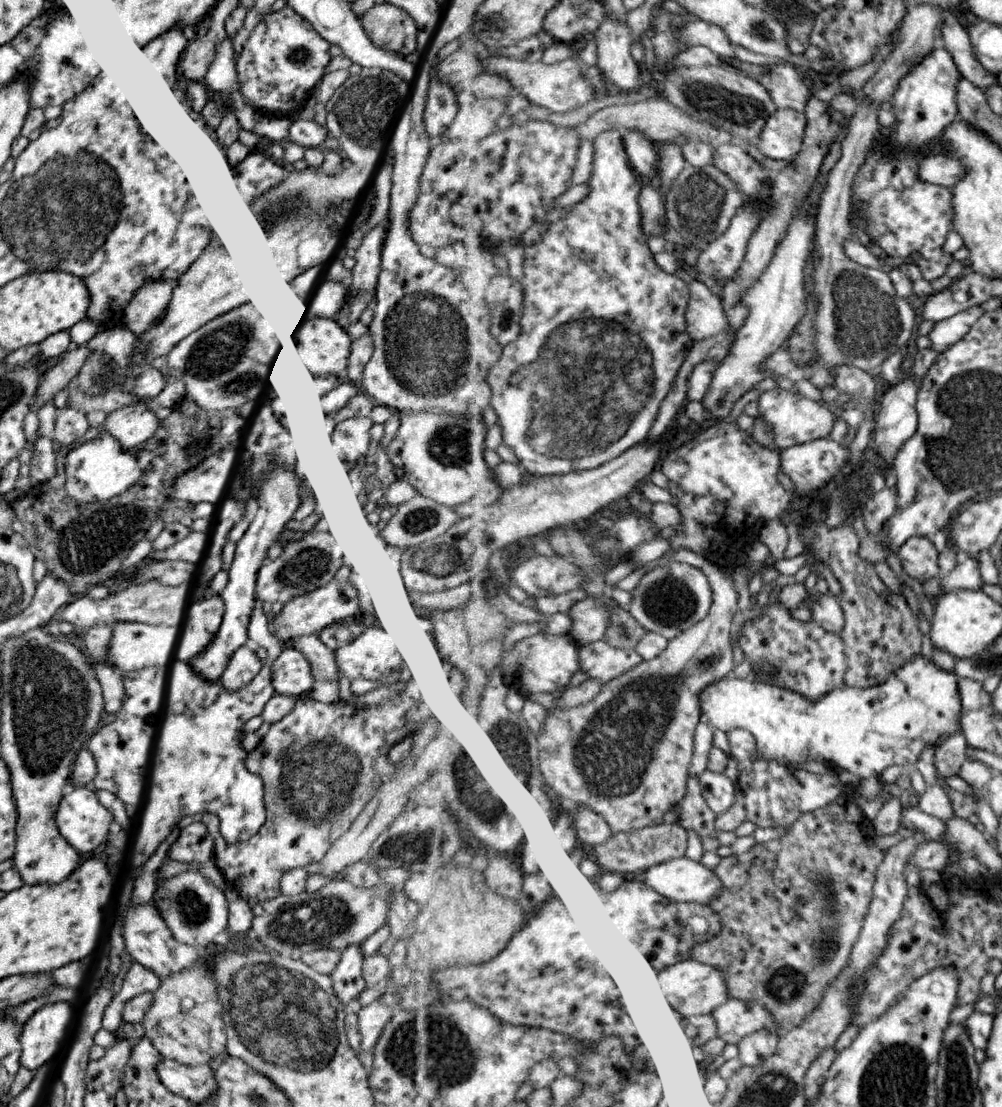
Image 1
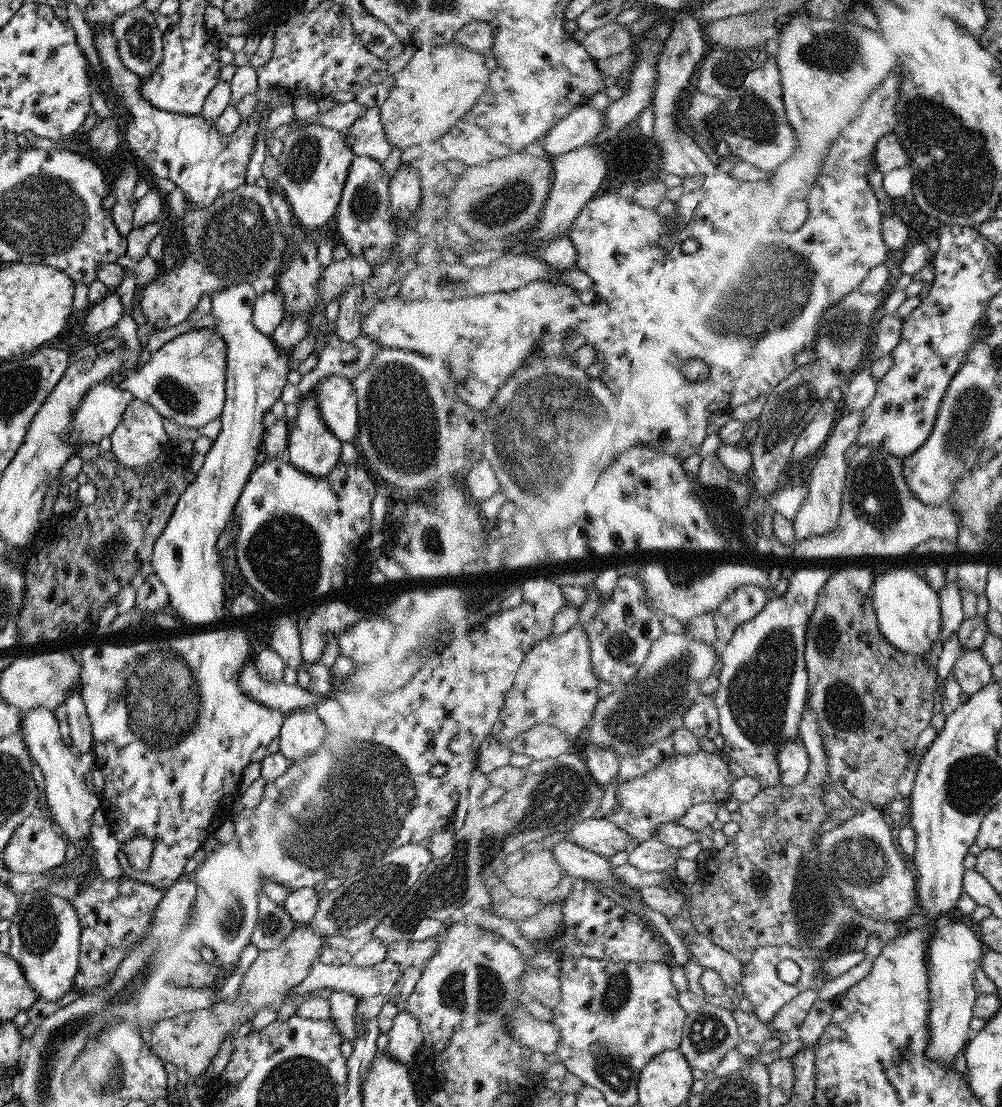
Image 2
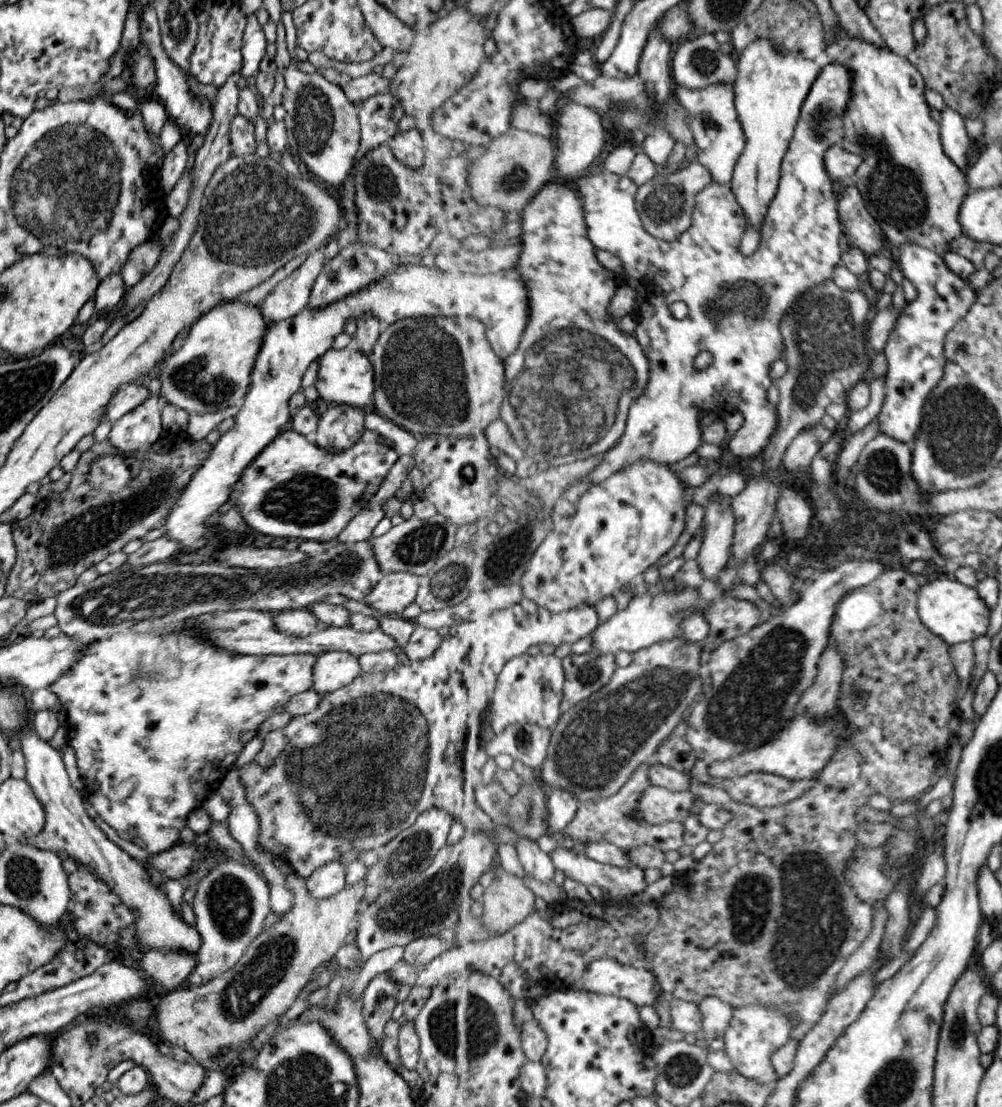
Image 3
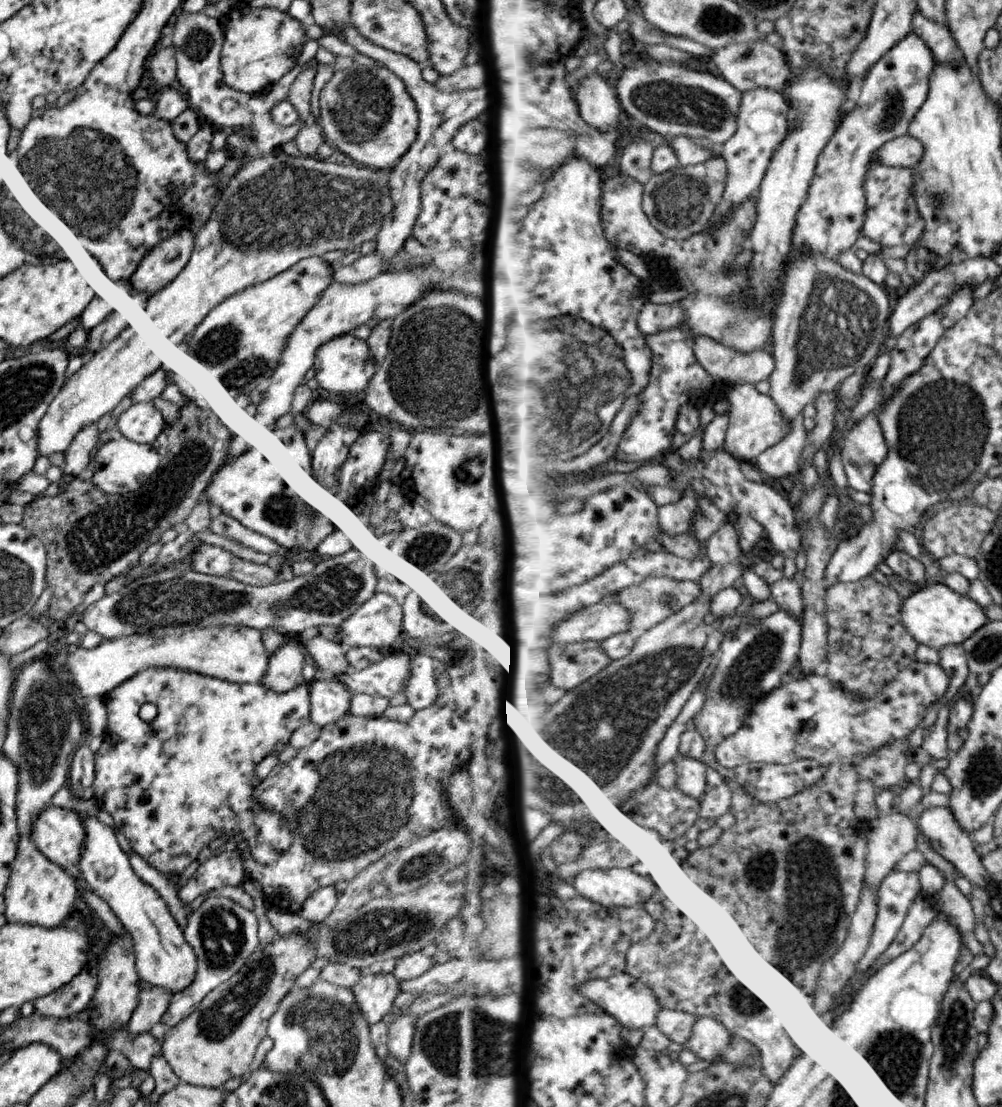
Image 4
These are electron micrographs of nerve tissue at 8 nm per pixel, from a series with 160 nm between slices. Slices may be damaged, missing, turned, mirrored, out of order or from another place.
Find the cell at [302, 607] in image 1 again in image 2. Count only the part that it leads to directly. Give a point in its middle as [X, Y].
[361, 644]

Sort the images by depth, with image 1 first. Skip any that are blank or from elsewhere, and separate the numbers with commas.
1, 4, 3, 2

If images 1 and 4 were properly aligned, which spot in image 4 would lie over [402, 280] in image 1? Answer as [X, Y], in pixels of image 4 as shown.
[419, 287]

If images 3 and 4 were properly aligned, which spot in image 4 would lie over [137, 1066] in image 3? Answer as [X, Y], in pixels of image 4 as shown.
[129, 1093]

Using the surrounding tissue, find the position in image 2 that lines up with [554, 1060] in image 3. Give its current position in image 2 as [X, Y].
[582, 1022]

